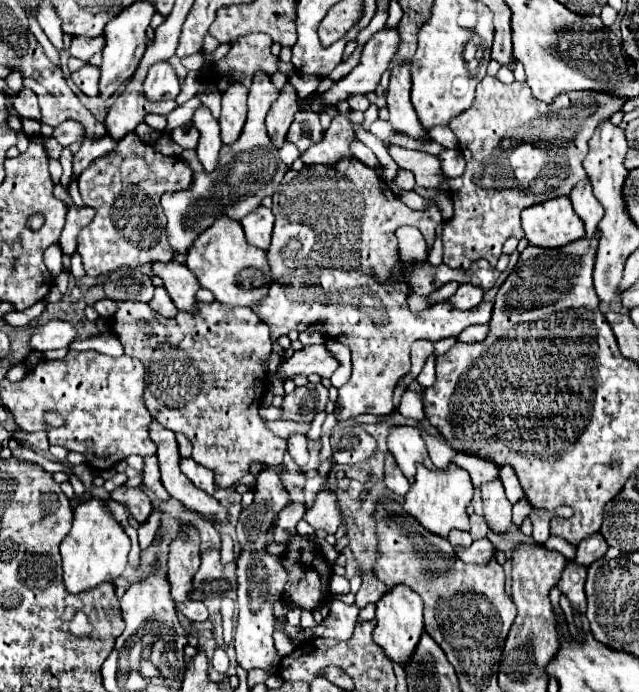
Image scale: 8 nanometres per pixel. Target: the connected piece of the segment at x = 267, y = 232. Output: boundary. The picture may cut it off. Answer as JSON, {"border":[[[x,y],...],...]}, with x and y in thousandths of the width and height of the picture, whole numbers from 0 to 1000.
{"border":[[[404,299],[394,308],[388,308],[376,322],[382,328],[382,340],[391,354],[407,357],[413,363],[423,357],[426,325],[429,325],[429,311],[423,302]]]}

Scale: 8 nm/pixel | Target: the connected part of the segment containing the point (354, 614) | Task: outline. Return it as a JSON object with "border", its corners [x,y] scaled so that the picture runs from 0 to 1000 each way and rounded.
{"border":[[[529,866],[513,868],[513,874],[516,874],[516,892],[507,895],[507,900],[501,906],[495,906],[495,915],[488,915],[488,918],[545,926],[554,915],[557,897],[560,897],[560,877],[541,874]]]}

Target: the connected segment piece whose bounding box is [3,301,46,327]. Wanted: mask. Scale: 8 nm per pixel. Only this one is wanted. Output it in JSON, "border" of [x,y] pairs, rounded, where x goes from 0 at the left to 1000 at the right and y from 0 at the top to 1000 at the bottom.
{"border":[[[63,435],[36,449],[19,449],[6,457],[6,462],[22,473],[39,471],[66,455],[72,442],[70,435]]]}

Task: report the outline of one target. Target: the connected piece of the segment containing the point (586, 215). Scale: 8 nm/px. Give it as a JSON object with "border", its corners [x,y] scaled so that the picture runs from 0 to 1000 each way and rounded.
{"border":[[[923,262],[905,264],[892,279],[892,290],[895,290],[898,305],[905,308],[905,314],[917,325],[917,345],[930,345],[930,340],[936,334],[936,325],[939,325],[939,316],[945,314],[945,299],[930,285]]]}

